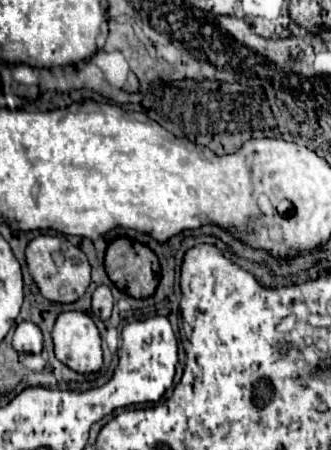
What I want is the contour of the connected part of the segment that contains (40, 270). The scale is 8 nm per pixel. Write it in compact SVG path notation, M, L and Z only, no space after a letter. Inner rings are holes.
M63 236L33 238L25 250L25 258L27 258L29 274L33 276L33 282L37 284L41 296L51 302L71 304L85 294L91 282L91 266L87 262L87 256Z

